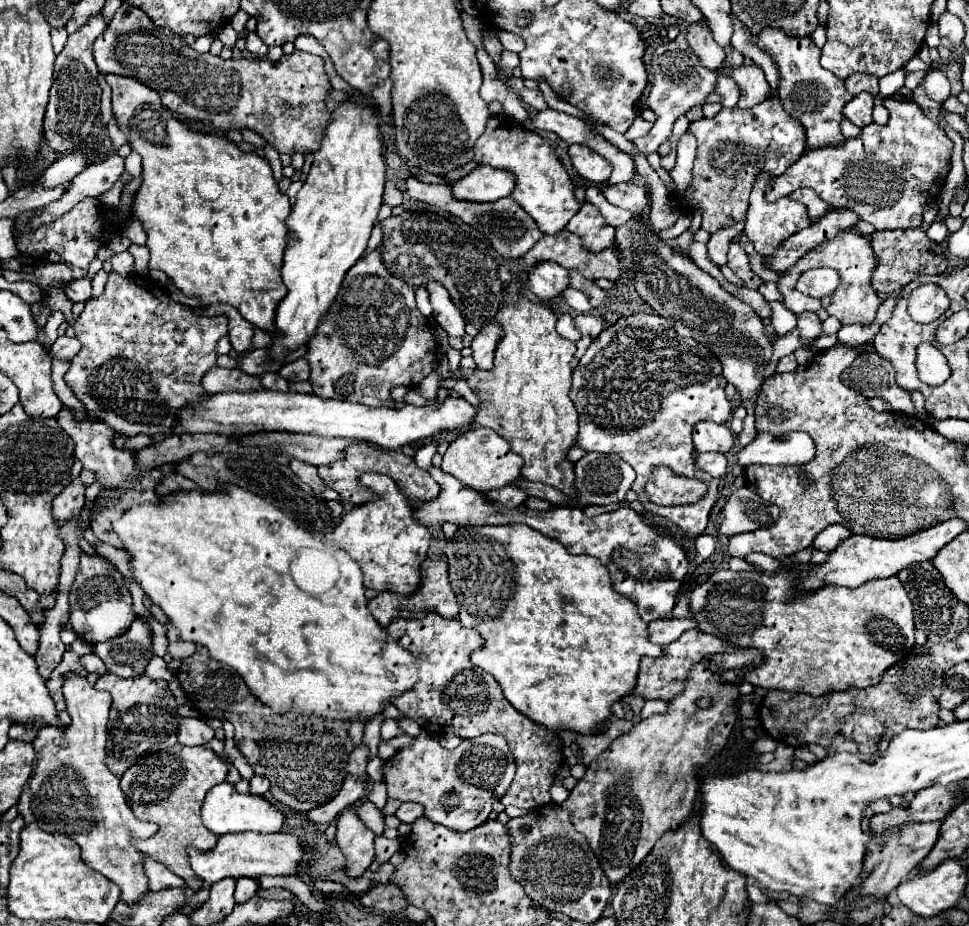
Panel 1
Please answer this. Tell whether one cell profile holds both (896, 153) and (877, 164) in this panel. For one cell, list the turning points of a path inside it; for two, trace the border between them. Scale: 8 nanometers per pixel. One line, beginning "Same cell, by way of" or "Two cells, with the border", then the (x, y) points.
Same cell, by way of (896, 162), (878, 165)

